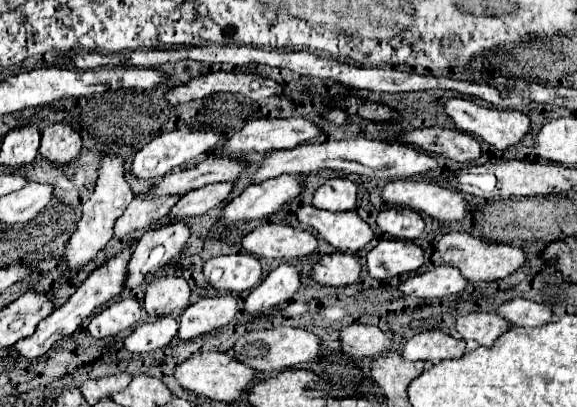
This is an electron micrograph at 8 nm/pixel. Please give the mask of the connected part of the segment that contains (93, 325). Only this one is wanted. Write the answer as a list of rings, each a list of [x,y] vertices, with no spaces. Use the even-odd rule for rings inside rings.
[[[122,299],[118,303],[110,303],[100,313],[96,313],[88,325],[88,331],[96,339],[118,335],[124,329],[136,327],[140,321],[140,305],[136,299]]]

